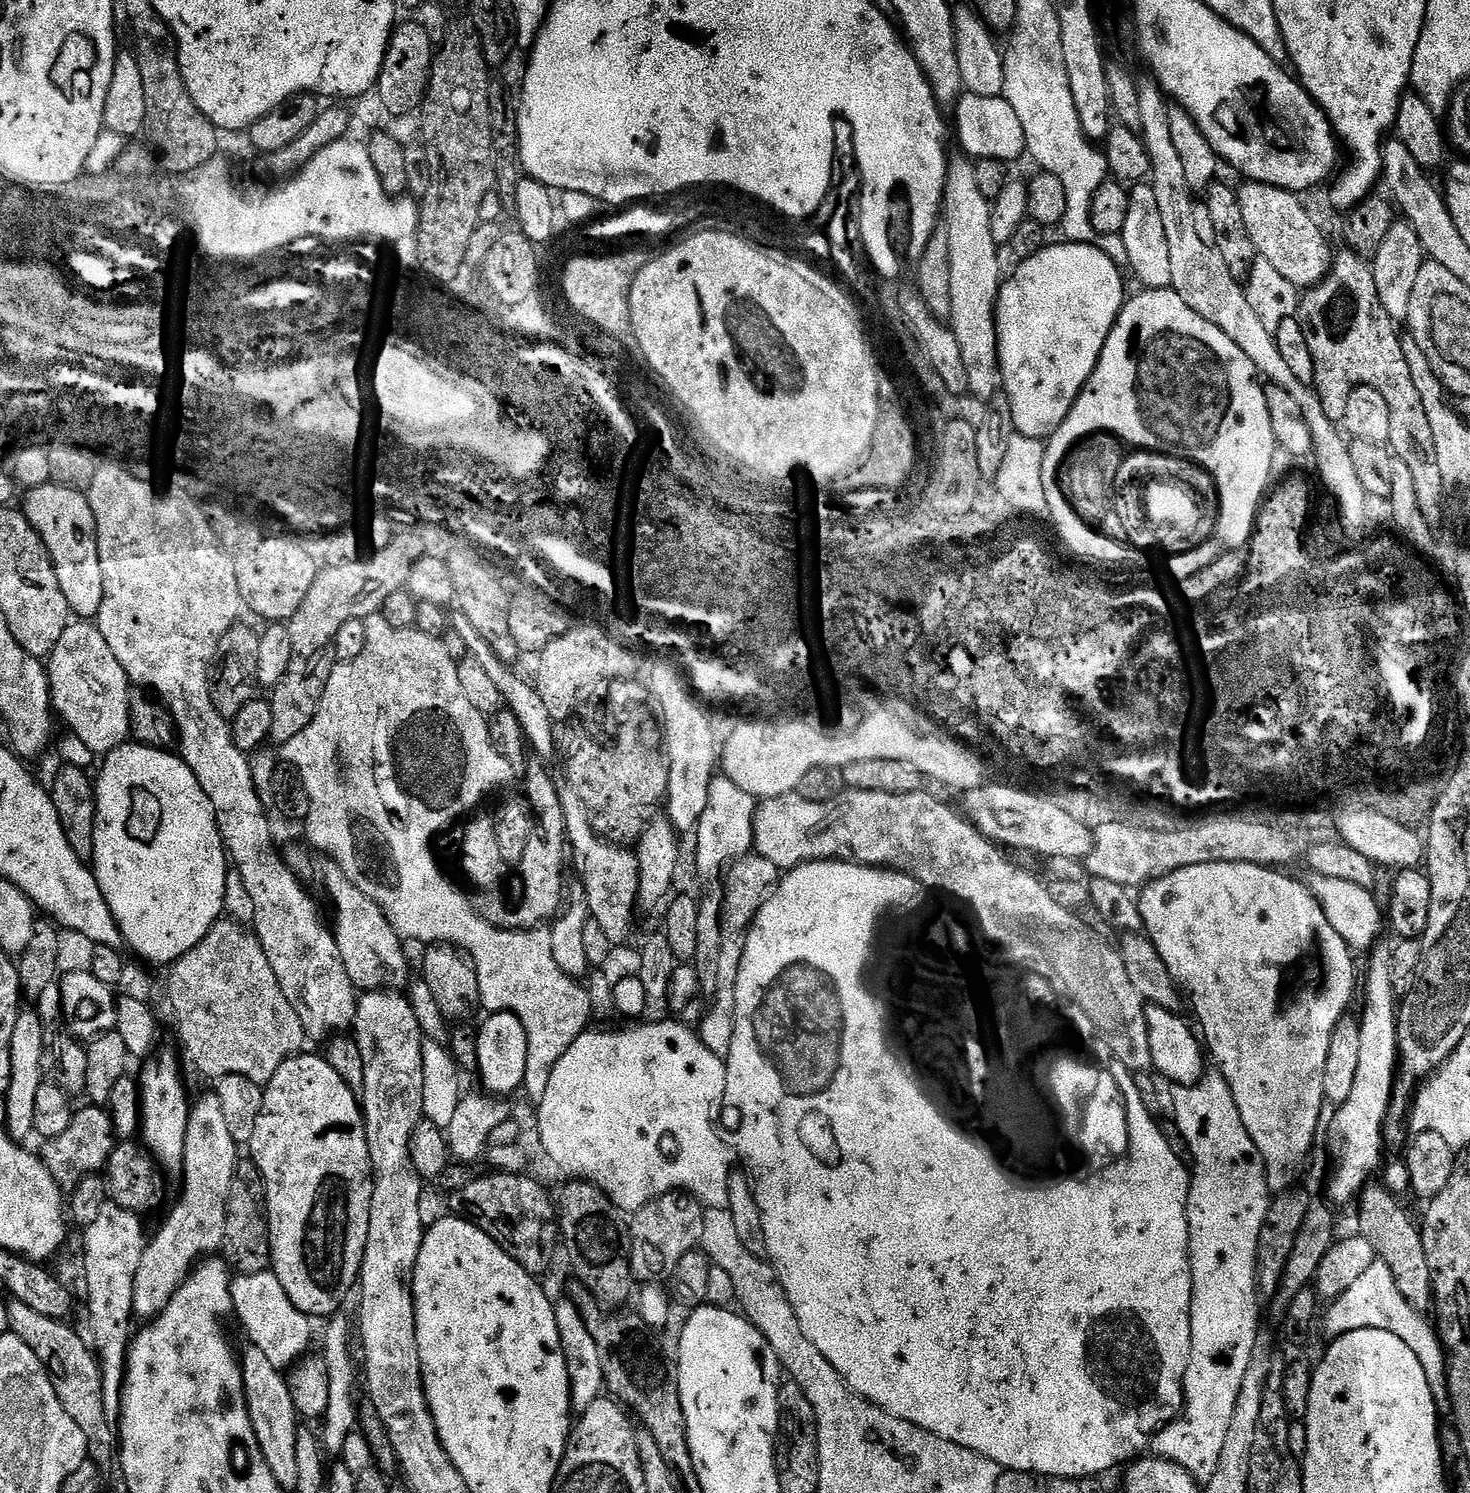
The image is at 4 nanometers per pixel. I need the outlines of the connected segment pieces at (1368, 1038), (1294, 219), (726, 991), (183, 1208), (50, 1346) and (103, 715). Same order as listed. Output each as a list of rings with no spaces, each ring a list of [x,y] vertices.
[[[1383,942],[1371,949],[1368,960],[1368,973],[1362,976],[1362,992],[1364,988],[1364,1009],[1358,1012],[1360,1033],[1362,1034],[1362,1059],[1358,1061],[1358,1074],[1354,1078],[1354,1086],[1350,1090],[1350,1098],[1342,1102],[1333,1112],[1332,1121],[1327,1121],[1328,1156],[1332,1159],[1332,1177],[1328,1180],[1328,1192],[1340,1204],[1351,1205],[1359,1197],[1365,1184],[1377,1175],[1381,1167],[1380,1151],[1385,1151],[1384,1121],[1387,1120],[1394,1099],[1394,1085],[1398,1080],[1398,1038],[1396,1037],[1396,1018],[1398,1015],[1398,997],[1394,992],[1394,974],[1391,972],[1393,949]]]
[[[1247,181],[1244,184],[1237,191],[1239,208],[1242,210],[1242,220],[1246,225],[1247,236],[1254,245],[1257,255],[1270,262],[1270,266],[1273,266],[1278,274],[1297,288],[1316,287],[1331,273],[1334,259],[1334,248],[1331,248],[1321,228],[1298,202],[1299,197],[1295,193],[1256,181]]]
[[[757,854],[741,856],[735,864],[731,865],[723,885],[724,912],[720,916],[722,926],[722,958],[718,961],[718,982],[708,1017],[698,1027],[698,1035],[710,1050],[714,1050],[719,1056],[727,1057],[730,1050],[730,1042],[734,1038],[736,1029],[736,983],[738,982],[738,970],[742,966],[742,954],[746,950],[748,932],[752,929],[758,910],[776,891],[780,882],[782,871],[766,857]]]
[[[208,1094],[191,1105],[186,1126],[186,1146],[184,1147],[184,1193],[180,1201],[172,1208],[168,1221],[156,1232],[156,1237],[144,1245],[144,1253],[138,1262],[138,1274],[134,1274],[133,1317],[140,1322],[151,1322],[170,1302],[170,1298],[182,1286],[182,1282],[191,1274],[193,1268],[205,1258],[219,1253],[223,1249],[223,1227],[226,1226],[227,1196],[234,1181],[238,1163],[238,1145],[234,1134],[230,1134],[230,1125],[222,1115],[222,1102],[215,1094]]]
[[[13,1298],[6,1305],[9,1329],[18,1338],[22,1338],[22,1342],[26,1342],[26,1346],[30,1346],[34,1354],[38,1354],[38,1362],[42,1362],[42,1366],[48,1371],[54,1394],[58,1394],[58,1402],[62,1402],[62,1410],[66,1410],[66,1414],[70,1414],[70,1418],[78,1422],[78,1430],[86,1434],[88,1460],[101,1470],[107,1469],[107,1464],[117,1459],[118,1436],[114,1431],[113,1421],[106,1418],[100,1365],[93,1349],[78,1338],[75,1327],[44,1317]]]
[[[72,622],[58,638],[58,646],[54,646],[51,656],[46,660],[48,674],[48,690],[52,694],[52,707],[55,715],[68,723],[73,737],[82,741],[93,754],[107,754],[119,748],[129,739],[130,702],[128,693],[130,681],[124,673],[124,667],[110,654],[110,646],[106,646],[106,638],[102,638],[100,629],[92,622]]]

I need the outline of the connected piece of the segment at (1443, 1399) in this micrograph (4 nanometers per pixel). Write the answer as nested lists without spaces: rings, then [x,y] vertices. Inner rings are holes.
[[[1362,1274],[1350,1289],[1344,1291],[1328,1308],[1324,1330],[1329,1335],[1329,1339],[1333,1340],[1360,1329],[1386,1330],[1387,1333],[1401,1338],[1406,1346],[1414,1351],[1415,1357],[1422,1366],[1431,1397],[1434,1398],[1437,1415],[1442,1418],[1452,1416],[1453,1402],[1449,1394],[1447,1359],[1443,1344],[1440,1343],[1433,1325],[1429,1321],[1428,1323],[1424,1321],[1421,1313],[1406,1302],[1391,1277],[1380,1278],[1375,1274]]]

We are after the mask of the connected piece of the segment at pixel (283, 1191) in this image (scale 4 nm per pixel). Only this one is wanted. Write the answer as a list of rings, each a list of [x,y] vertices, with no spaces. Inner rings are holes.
[[[297,1054],[292,1056],[270,1077],[264,1088],[264,1101],[262,1110],[258,1114],[258,1122],[254,1122],[254,1134],[250,1145],[250,1159],[256,1164],[257,1170],[264,1180],[265,1205],[267,1209],[267,1222],[269,1234],[269,1246],[271,1248],[271,1271],[282,1284],[282,1289],[290,1298],[298,1311],[309,1318],[326,1316],[332,1318],[341,1311],[344,1299],[348,1291],[357,1287],[360,1279],[360,1267],[364,1261],[366,1250],[366,1238],[370,1234],[370,1202],[372,1201],[372,1163],[370,1162],[370,1146],[364,1129],[364,1113],[361,1101],[357,1093],[342,1078],[338,1078],[338,1070],[330,1066],[330,1062],[323,1055],[304,1056]]]

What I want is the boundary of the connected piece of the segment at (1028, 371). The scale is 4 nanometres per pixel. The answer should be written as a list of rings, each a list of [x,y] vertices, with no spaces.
[[[1052,244],[1033,256],[1028,256],[1016,268],[1012,277],[1005,279],[1000,285],[1000,297],[996,299],[996,353],[1000,359],[1000,379],[1003,395],[1008,397],[1012,407],[1012,426],[1021,436],[1043,441],[1051,437],[1062,426],[1062,422],[1070,414],[1074,402],[1084,389],[1084,383],[1092,376],[1098,358],[1106,346],[1106,338],[1116,324],[1118,314],[1126,303],[1124,296],[1124,280],[1120,277],[1120,268],[1096,244]]]

